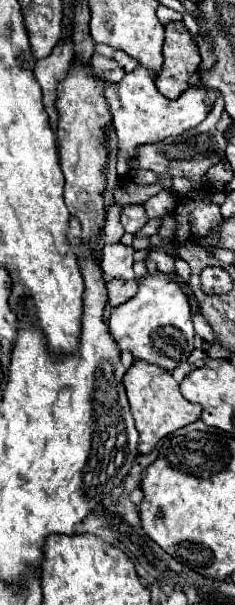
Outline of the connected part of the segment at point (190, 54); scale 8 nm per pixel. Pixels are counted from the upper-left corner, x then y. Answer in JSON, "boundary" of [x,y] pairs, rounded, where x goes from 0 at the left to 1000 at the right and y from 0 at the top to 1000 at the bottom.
{"boundary":[[[770,35],[719,38],[702,45],[694,94],[702,101],[660,140],[702,160],[753,164],[813,140],[813,131],[855,104],[847,81],[830,68],[813,68],[813,58]]]}

